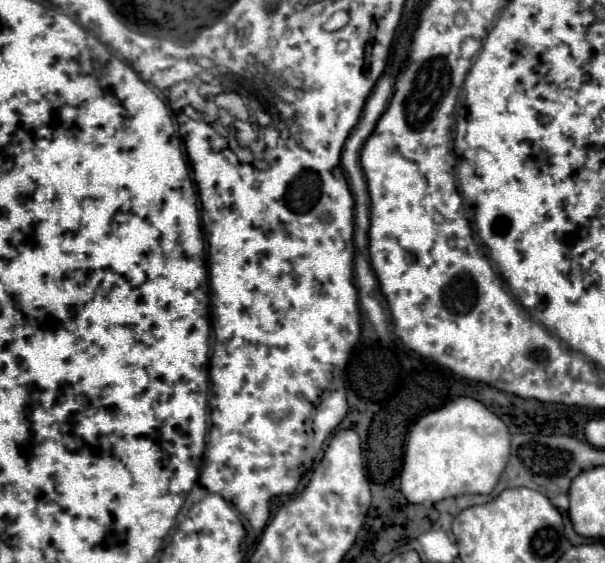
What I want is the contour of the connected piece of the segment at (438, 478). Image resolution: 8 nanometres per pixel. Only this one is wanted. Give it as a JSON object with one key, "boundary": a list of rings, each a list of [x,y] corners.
{"boundary":[[[460,396],[452,400],[453,403],[422,415],[409,430],[401,469],[401,493],[409,503],[437,503],[459,495],[489,495],[507,465],[511,439],[507,425],[473,398]]]}

